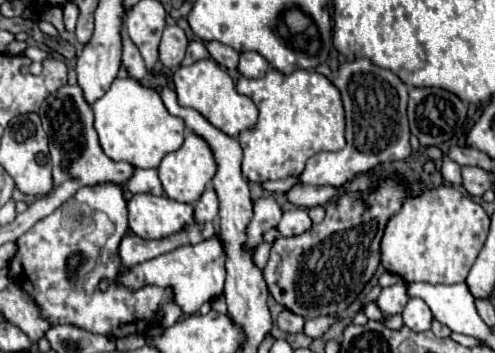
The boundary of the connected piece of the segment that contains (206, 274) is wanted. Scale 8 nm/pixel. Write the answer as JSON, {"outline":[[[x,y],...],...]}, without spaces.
{"outline":[[[215,233],[211,239],[205,239],[197,245],[177,247],[171,253],[165,253],[157,259],[151,259],[133,269],[127,269],[123,275],[117,277],[117,283],[125,285],[129,289],[141,289],[143,285],[171,287],[175,293],[175,303],[183,309],[185,315],[193,315],[199,311],[199,307],[205,301],[211,301],[213,297],[219,297],[223,293],[223,283],[225,283],[223,241],[219,239],[219,233]]]}

